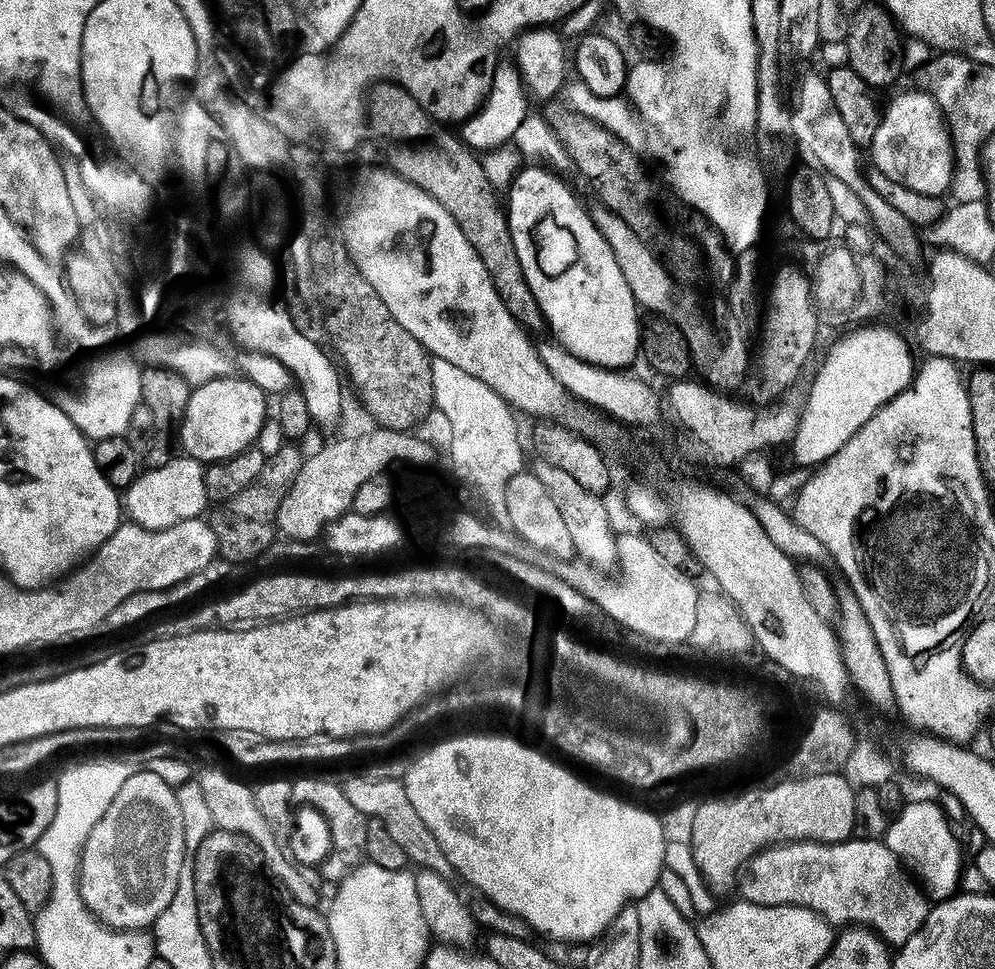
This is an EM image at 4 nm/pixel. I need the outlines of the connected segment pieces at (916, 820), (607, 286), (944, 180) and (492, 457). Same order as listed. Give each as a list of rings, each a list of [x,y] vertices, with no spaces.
[[[928,800],[905,803],[891,817],[888,829],[884,831],[883,842],[911,873],[929,901],[949,900],[957,895],[966,861],[960,853],[960,840],[948,829],[948,820],[938,805],[931,804]]]
[[[521,167],[508,194],[506,211],[510,234],[514,238],[514,250],[518,250],[518,262],[522,262],[522,274],[526,274],[530,290],[534,298],[538,298],[544,323],[550,332],[552,328],[551,335],[561,347],[586,363],[600,368],[627,369],[627,364],[637,359],[640,350],[642,316],[634,294],[630,294],[630,286],[626,286],[618,258],[614,258],[610,242],[602,238],[602,230],[598,230],[592,221],[591,211],[587,207],[584,209],[575,190],[548,168]]]
[[[927,90],[904,92],[889,108],[883,109],[880,125],[870,151],[875,171],[884,172],[894,182],[918,190],[918,194],[944,196],[952,187],[954,136],[950,124],[935,97]]]
[[[433,359],[432,381],[434,382],[434,404],[444,415],[448,423],[448,432],[452,435],[452,464],[456,472],[464,480],[469,480],[476,487],[481,498],[496,510],[503,509],[506,498],[506,486],[514,474],[518,474],[524,467],[524,448],[520,445],[520,428],[516,425],[517,413],[500,397],[486,382],[478,382],[474,374],[466,374],[451,362]]]

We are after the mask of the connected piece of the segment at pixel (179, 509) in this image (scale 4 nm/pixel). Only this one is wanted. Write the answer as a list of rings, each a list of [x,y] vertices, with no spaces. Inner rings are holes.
[[[187,454],[170,458],[161,468],[141,471],[136,481],[123,493],[122,508],[130,515],[131,523],[141,524],[150,530],[162,530],[183,520],[194,520],[205,515],[210,501],[204,481],[205,465]]]

